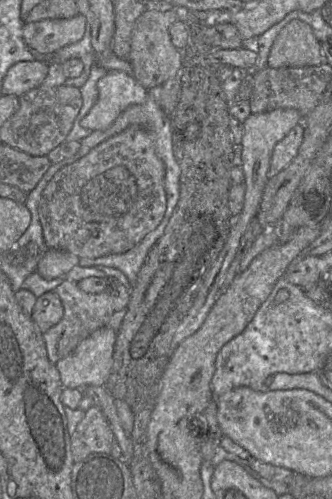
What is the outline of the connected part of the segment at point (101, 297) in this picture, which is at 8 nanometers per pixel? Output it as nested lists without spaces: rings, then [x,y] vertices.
[[[65,277],[53,292],[60,298],[64,314],[59,323],[43,334],[43,339],[49,360],[56,364],[60,359],[72,353],[84,339],[96,330],[107,326],[115,311],[107,290],[98,294],[89,294],[82,291],[77,286],[77,282],[72,282]]]

